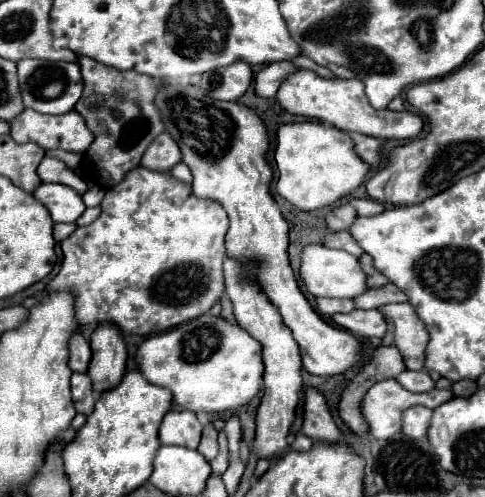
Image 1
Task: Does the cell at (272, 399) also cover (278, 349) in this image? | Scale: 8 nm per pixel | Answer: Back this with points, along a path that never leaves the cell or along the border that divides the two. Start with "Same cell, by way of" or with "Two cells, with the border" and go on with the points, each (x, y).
Same cell, by way of (278, 380)

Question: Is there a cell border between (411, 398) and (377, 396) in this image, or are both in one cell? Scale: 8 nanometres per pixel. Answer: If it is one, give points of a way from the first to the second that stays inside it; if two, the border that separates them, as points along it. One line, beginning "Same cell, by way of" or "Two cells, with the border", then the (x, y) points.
Same cell, by way of (393, 399)

